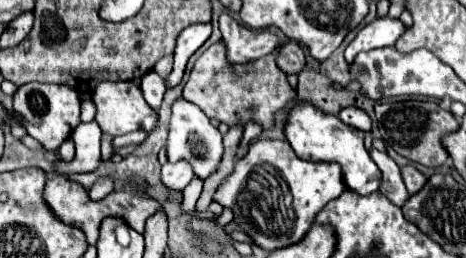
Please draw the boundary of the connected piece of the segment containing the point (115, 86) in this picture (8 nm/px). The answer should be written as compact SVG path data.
M130 81L124 83L98 83L96 91L92 91L92 101L96 105L96 123L104 133L112 137L132 133L132 131L152 131L156 127L156 111L144 101L142 91L134 87Z

